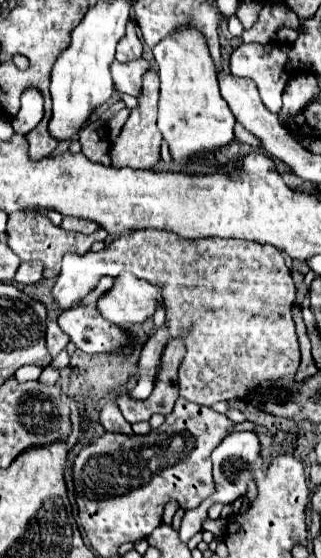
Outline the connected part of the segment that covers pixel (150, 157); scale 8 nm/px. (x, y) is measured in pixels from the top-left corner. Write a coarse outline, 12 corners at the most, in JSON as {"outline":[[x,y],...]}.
{"outline":[[143,75],[111,165],[153,169],[159,161],[159,75]]}

